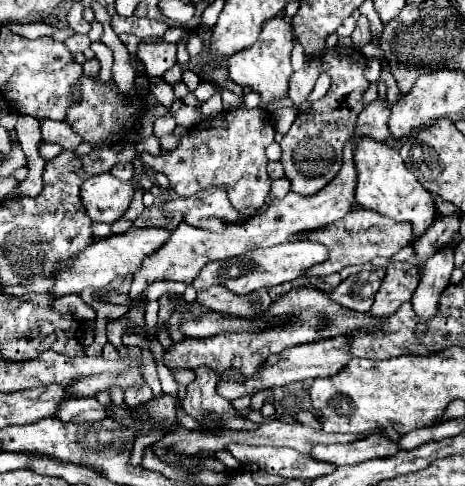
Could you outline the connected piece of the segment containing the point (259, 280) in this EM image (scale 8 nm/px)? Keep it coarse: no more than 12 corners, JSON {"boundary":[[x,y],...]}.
{"boundary":[[311,242],[253,248],[207,264],[195,290],[217,282],[251,294],[297,280],[329,260]]}

